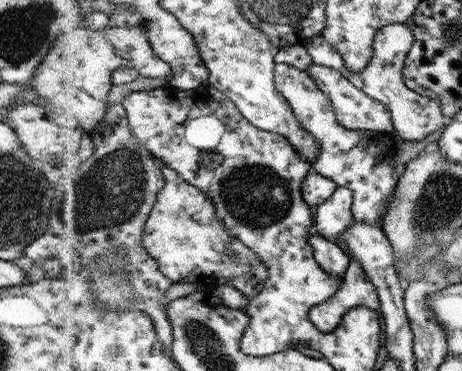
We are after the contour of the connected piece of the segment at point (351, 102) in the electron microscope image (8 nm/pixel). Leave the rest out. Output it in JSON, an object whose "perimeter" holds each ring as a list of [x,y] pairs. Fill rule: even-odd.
{"perimeter":[[[312,64],[309,74],[315,83],[323,89],[334,105],[335,116],[344,128],[348,130],[376,131],[381,133],[394,134],[395,126],[391,117],[391,112],[385,104],[382,104],[374,97],[368,96],[361,89],[356,88],[346,77],[336,70],[328,68],[328,65]]]}

